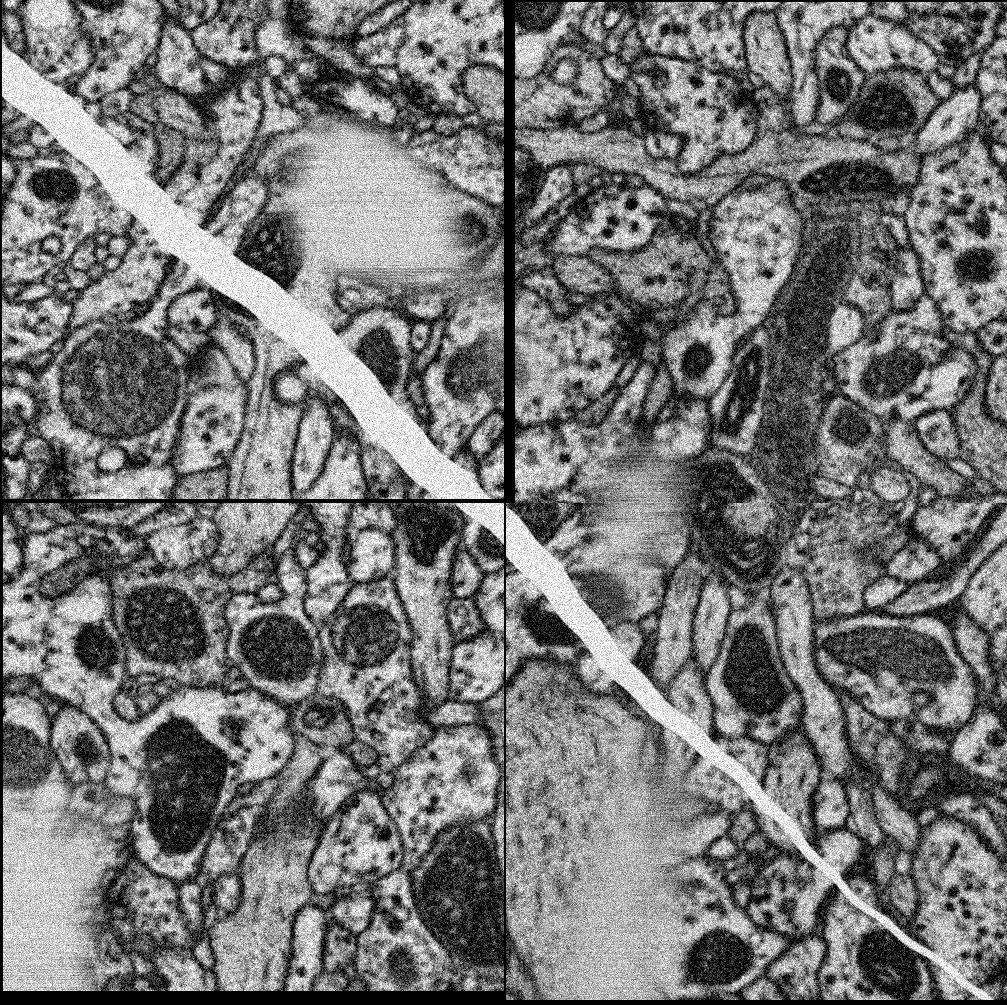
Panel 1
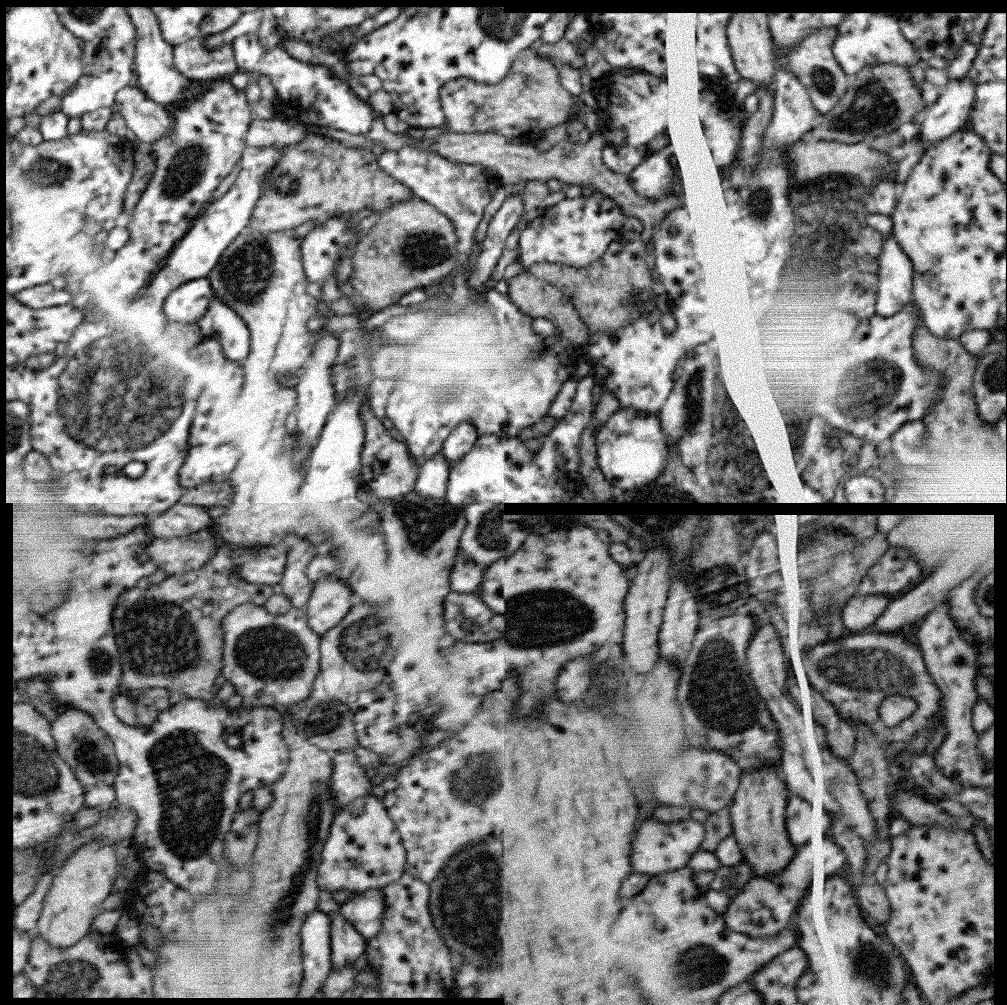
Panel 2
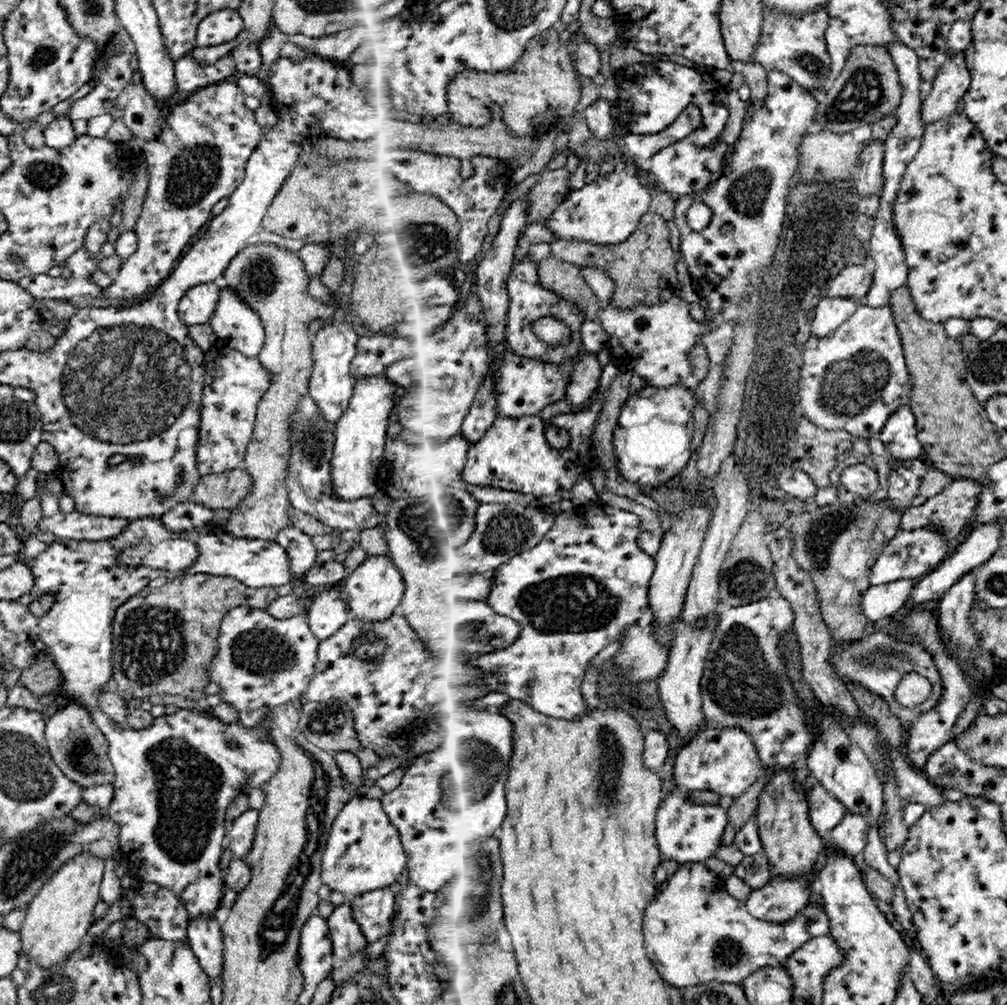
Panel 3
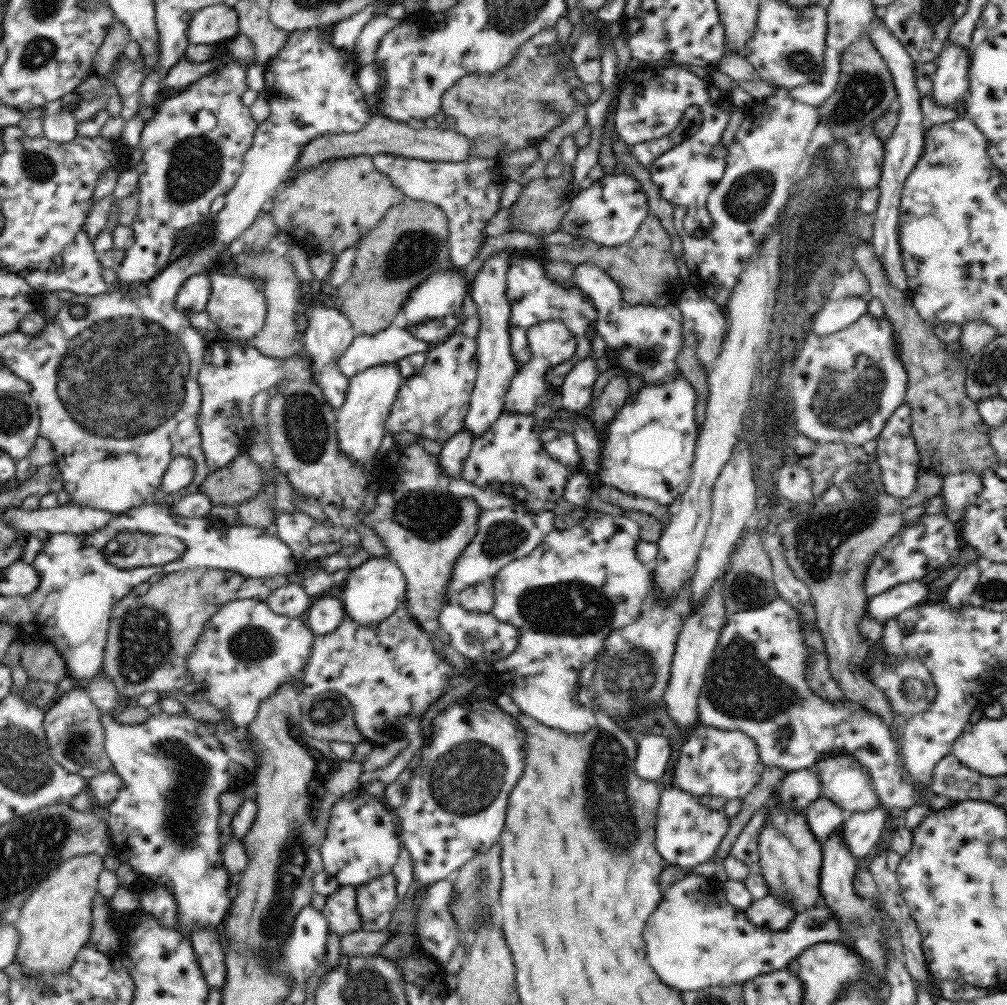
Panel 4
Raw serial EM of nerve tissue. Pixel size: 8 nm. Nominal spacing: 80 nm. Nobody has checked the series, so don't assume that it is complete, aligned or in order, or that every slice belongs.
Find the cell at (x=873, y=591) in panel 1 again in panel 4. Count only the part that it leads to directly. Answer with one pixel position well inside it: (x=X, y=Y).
(x=885, y=606)

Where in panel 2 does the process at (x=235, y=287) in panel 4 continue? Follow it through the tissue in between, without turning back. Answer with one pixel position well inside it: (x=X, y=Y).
(x=220, y=324)

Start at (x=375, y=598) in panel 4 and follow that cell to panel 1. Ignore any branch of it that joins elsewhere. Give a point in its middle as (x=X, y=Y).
(x=374, y=553)

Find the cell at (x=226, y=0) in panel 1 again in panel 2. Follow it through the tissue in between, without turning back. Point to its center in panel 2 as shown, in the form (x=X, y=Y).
(x=193, y=59)

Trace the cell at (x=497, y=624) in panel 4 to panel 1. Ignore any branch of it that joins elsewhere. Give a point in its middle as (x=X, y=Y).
(x=465, y=621)

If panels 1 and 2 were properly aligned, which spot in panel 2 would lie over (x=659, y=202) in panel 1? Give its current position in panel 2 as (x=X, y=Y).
(x=611, y=220)

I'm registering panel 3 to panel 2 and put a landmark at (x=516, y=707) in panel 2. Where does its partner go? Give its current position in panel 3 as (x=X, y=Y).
(x=545, y=694)

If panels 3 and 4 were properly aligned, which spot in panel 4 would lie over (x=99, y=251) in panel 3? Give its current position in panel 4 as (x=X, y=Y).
(x=98, y=245)

